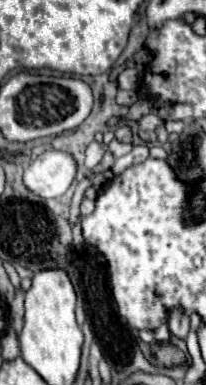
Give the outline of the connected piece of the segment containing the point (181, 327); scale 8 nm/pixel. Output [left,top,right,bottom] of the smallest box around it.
[169,310,189,338]

